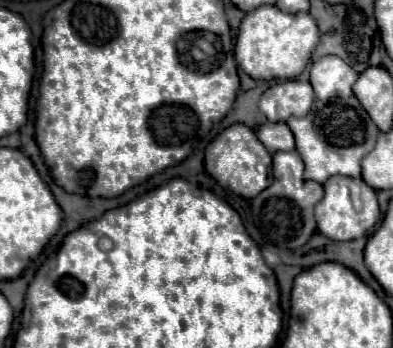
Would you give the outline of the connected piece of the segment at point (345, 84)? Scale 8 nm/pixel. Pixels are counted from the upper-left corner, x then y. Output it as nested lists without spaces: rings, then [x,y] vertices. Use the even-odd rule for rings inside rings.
[[[335,55],[321,57],[311,67],[311,85],[321,101],[329,101],[335,97],[351,97],[351,87],[355,81],[357,73]]]

